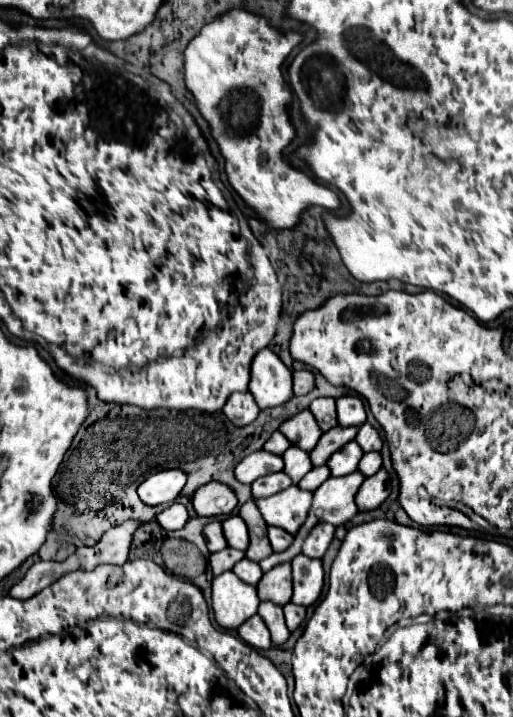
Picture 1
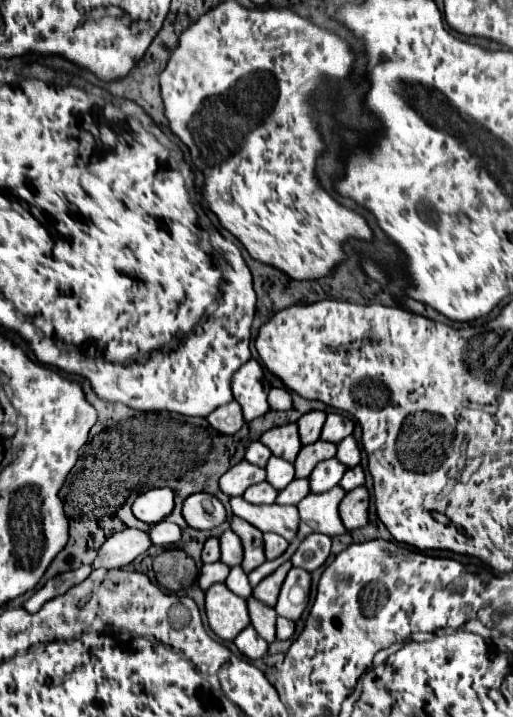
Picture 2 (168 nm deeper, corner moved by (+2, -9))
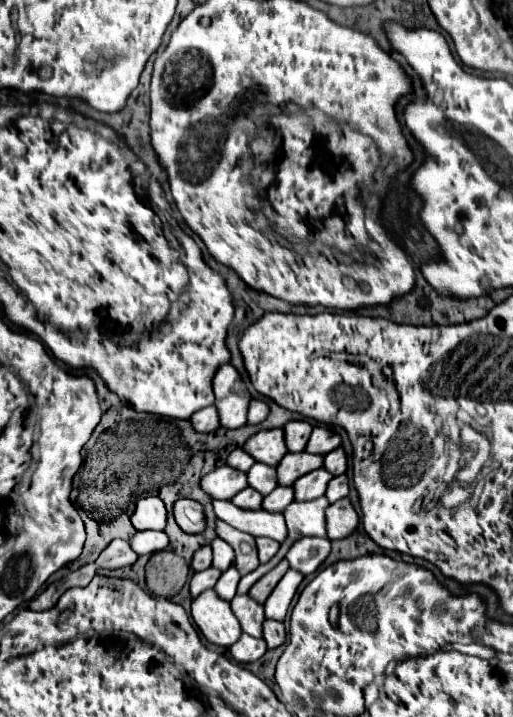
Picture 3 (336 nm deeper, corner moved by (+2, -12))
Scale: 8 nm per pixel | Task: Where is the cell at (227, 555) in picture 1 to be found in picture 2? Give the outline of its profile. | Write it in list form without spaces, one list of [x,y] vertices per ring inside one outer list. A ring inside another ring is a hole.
[[[220,561],[210,563],[210,565],[202,565],[200,577],[198,577],[198,585],[200,585],[202,591],[206,591],[214,583],[224,583],[224,579],[228,577],[228,573],[230,573],[230,567],[222,565]]]

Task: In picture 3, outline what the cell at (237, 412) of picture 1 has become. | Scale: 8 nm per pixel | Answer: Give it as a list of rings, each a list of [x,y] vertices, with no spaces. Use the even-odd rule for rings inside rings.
[[[216,406],[210,408],[202,408],[198,412],[194,412],[194,416],[190,418],[192,426],[198,432],[216,432],[220,428],[220,420],[218,420],[218,410]]]

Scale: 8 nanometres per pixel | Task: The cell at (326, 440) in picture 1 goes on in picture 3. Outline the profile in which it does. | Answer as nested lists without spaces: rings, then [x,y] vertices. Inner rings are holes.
[[[300,452],[300,454],[288,454],[282,458],[278,464],[278,484],[280,486],[292,486],[300,476],[322,468],[324,456],[314,456],[310,452]]]

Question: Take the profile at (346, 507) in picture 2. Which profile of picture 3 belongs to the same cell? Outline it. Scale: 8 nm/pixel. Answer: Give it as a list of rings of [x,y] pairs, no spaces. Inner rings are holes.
[[[350,498],[338,500],[338,502],[330,504],[326,510],[326,530],[328,530],[330,540],[350,536],[358,528],[358,522],[360,522],[360,518],[358,518]]]

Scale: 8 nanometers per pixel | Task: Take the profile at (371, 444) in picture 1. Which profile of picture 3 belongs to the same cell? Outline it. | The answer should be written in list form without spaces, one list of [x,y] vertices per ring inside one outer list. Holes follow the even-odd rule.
[[[336,448],[334,452],[326,454],[326,456],[324,456],[324,466],[326,466],[326,470],[328,470],[330,474],[334,474],[334,476],[344,474],[346,468],[348,468],[348,460],[346,460],[344,448]]]

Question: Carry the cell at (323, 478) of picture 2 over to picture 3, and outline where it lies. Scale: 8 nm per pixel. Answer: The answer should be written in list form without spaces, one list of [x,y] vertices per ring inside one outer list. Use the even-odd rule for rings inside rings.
[[[324,468],[308,472],[306,476],[302,476],[300,480],[294,482],[294,500],[302,502],[302,500],[316,500],[316,498],[324,496],[330,480],[332,480],[332,476]]]

